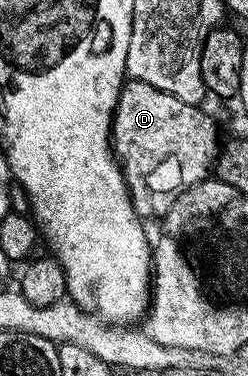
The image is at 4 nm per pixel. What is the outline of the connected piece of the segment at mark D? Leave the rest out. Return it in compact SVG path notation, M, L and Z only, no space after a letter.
M125 80L116 110L112 113L112 152L116 154L118 168L124 173L126 192L132 197L132 205L142 219L163 218L184 191L194 187L197 180L210 177L204 169L211 170L215 166L222 137L216 134L215 119L202 110L200 105L187 105L166 91L158 91L158 87L150 87L150 83Z

